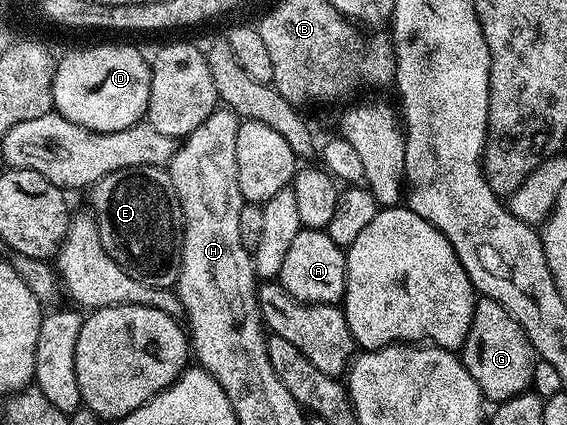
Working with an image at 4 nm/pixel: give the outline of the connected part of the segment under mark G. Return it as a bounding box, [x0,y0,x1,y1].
[462,296,537,401]

